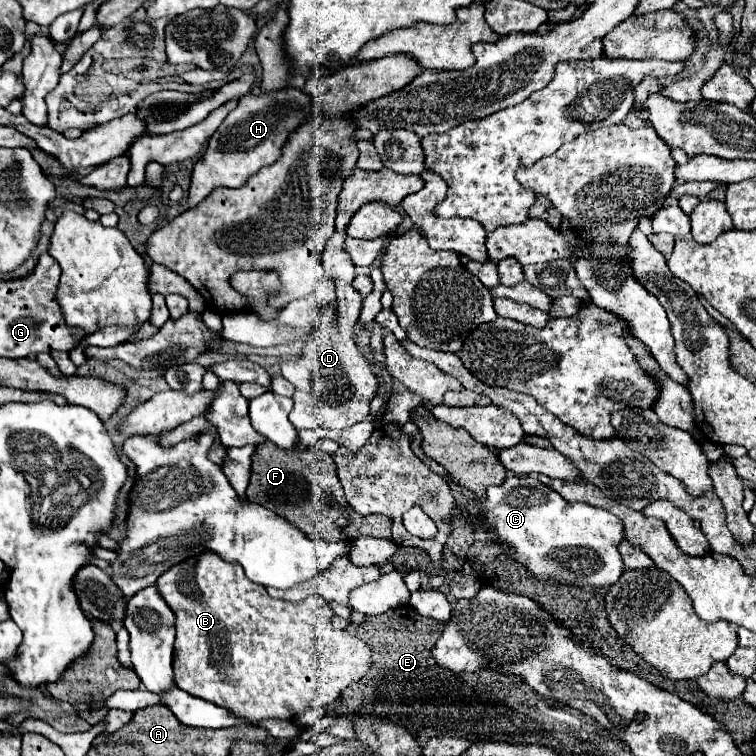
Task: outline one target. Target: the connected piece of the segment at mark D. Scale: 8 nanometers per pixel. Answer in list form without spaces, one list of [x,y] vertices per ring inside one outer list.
[[[334,233],[324,251],[324,269],[334,277],[336,301],[322,309],[314,331],[308,335],[302,357],[296,361],[282,361],[282,375],[294,385],[294,407],[290,423],[298,429],[346,429],[354,423],[368,419],[370,401],[378,391],[376,375],[370,361],[356,345],[354,331],[362,309],[362,295],[352,287],[354,263],[344,251],[344,233]]]

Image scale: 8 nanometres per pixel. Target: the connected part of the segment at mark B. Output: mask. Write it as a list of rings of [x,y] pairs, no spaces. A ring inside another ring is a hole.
[[[200,553],[198,557],[186,559],[180,565],[174,565],[172,569],[168,569],[158,581],[158,591],[164,597],[164,601],[168,603],[168,607],[174,611],[176,615],[176,643],[174,643],[174,683],[184,689],[186,693],[200,697],[204,701],[210,701],[218,707],[228,709],[230,713],[234,713],[240,719],[248,719],[252,725],[258,725],[264,719],[292,719],[298,717],[296,713],[304,713],[308,707],[322,707],[326,709],[330,703],[334,703],[340,693],[354,681],[358,681],[368,669],[370,669],[370,647],[344,631],[336,631],[332,627],[332,609],[328,607],[328,603],[320,597],[320,595],[308,595],[308,599],[298,601],[298,603],[290,603],[290,601],[282,601],[282,599],[274,599],[266,593],[264,585],[252,583],[244,571],[240,569],[240,565],[230,565],[226,561],[222,561],[220,557],[214,557],[214,553]]]

